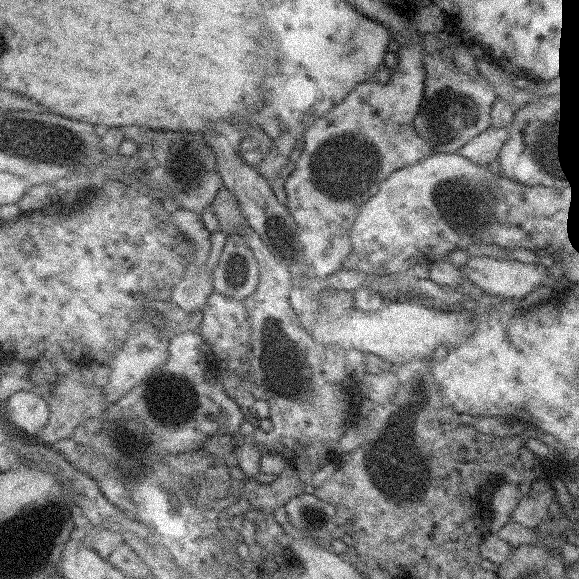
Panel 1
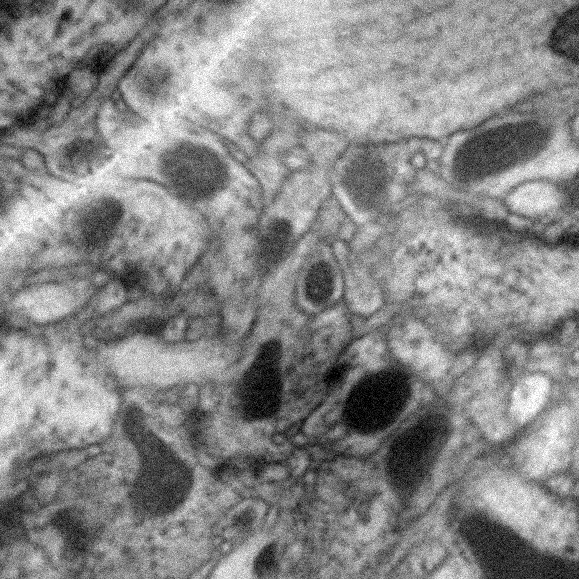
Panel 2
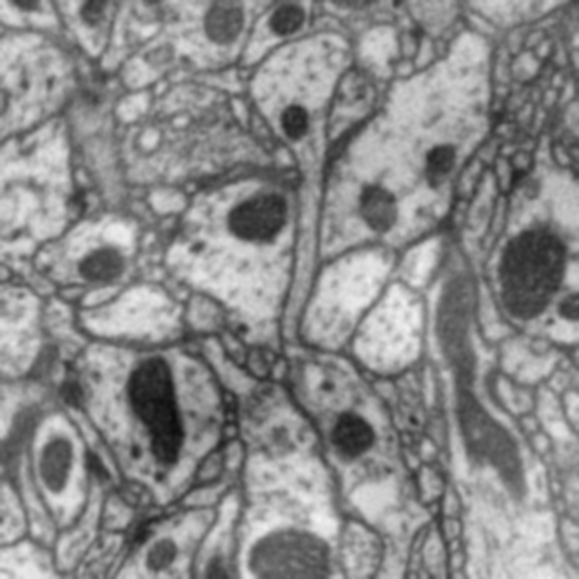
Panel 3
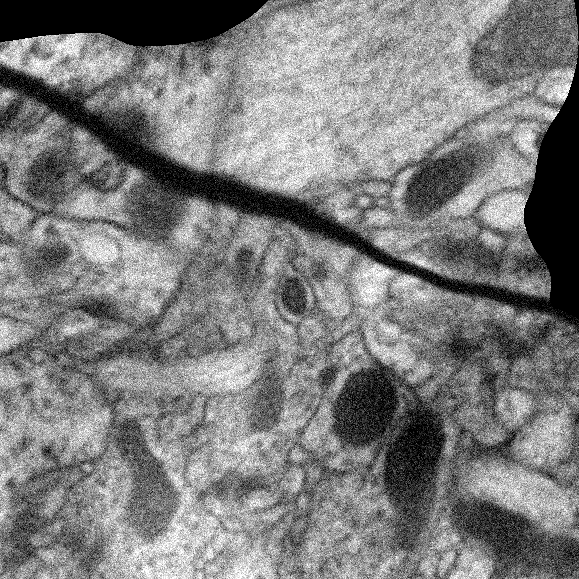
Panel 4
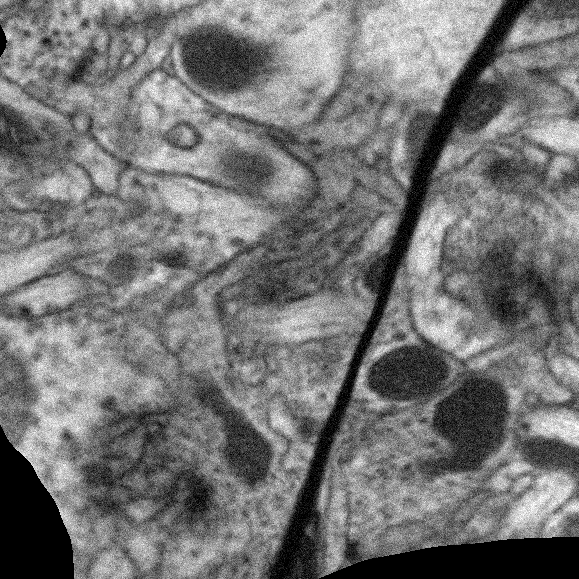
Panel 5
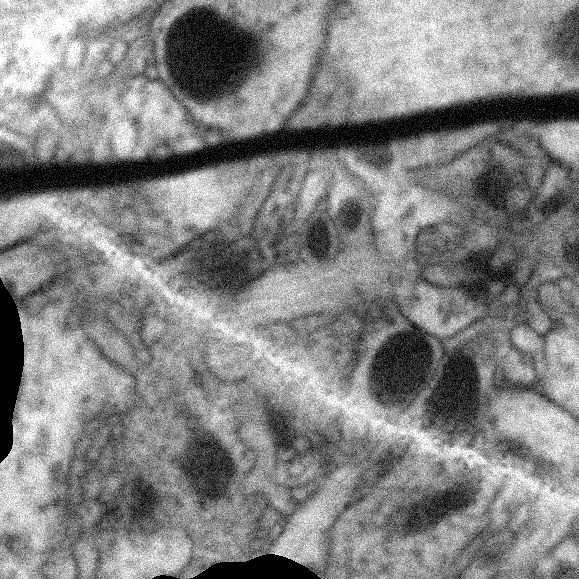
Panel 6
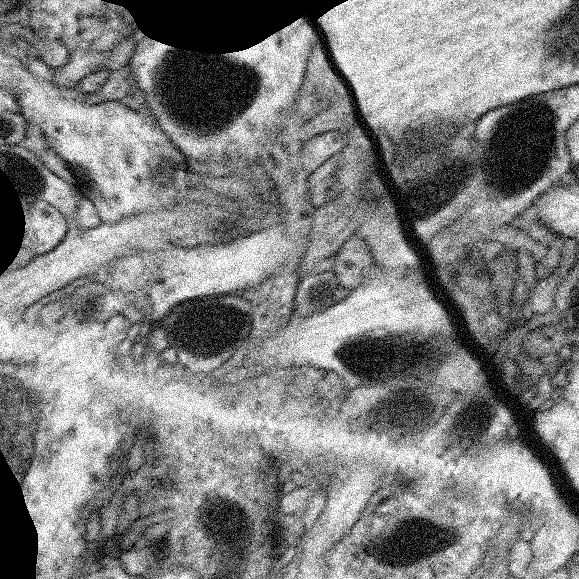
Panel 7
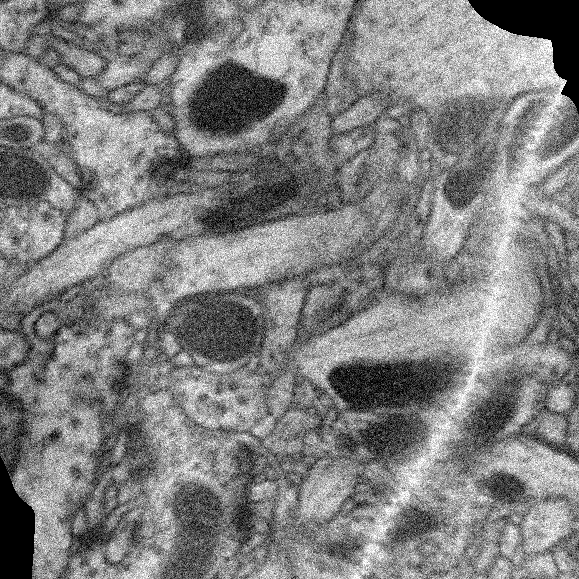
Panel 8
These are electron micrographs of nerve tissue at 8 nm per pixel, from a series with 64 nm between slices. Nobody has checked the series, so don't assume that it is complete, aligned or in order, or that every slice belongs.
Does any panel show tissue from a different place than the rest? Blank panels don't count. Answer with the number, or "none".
3

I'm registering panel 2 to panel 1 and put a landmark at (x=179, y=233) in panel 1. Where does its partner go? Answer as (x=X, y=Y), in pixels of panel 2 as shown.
(x=376, y=244)

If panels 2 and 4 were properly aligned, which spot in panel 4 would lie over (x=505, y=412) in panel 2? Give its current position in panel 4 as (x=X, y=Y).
(x=492, y=422)

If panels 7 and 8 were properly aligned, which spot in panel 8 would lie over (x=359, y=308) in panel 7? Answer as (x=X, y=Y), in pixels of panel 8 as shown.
(x=354, y=336)

